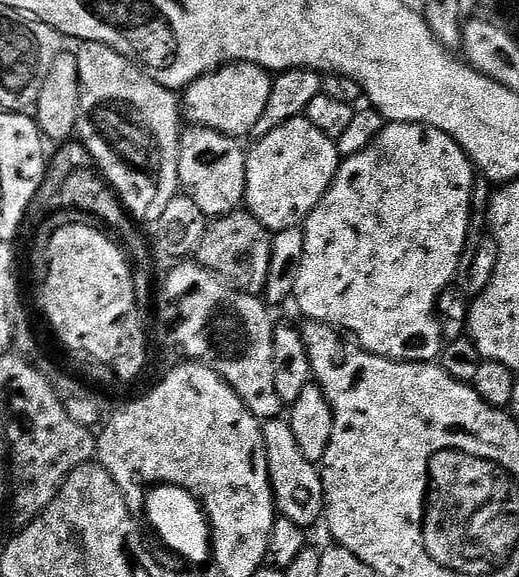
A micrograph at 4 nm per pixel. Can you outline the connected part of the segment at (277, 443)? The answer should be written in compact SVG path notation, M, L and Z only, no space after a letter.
M278 418L264 421L261 425L261 433L267 454L269 481L276 511L286 516L291 522L298 524L300 528L312 529L312 524L322 519L324 510L323 482L318 465L303 458L303 450L299 450L295 442L295 434L291 434L288 419Z

